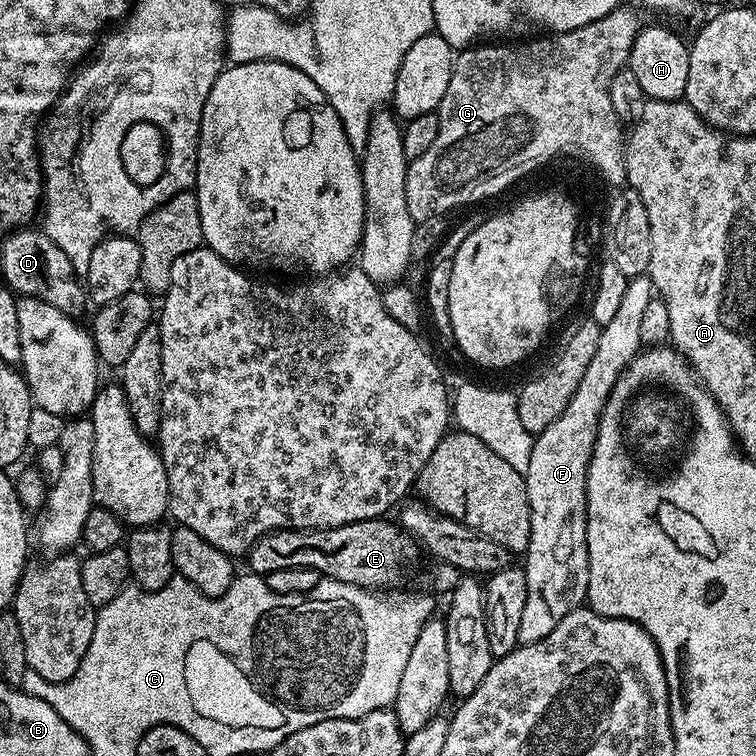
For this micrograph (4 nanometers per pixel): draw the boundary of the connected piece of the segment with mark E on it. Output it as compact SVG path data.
M377 518L375 520L363 520L362 522L354 522L353 524L343 524L337 528L313 528L311 530L307 528L277 528L274 532L267 532L262 534L256 539L252 544L252 549L246 553L246 561L253 573L259 574L263 577L268 577L271 572L278 570L279 568L313 568L318 570L321 577L327 578L329 580L337 580L338 582L346 582L347 584L356 584L360 588L366 588L369 590L388 590L392 583L400 576L400 567L403 566L407 560L412 560L418 553L418 545L415 540L412 539L409 533L403 531L399 523L393 522L392 524L388 521L388 518Z

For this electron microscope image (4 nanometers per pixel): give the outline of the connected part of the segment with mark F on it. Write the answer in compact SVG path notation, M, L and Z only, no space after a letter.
M647 275L633 276L628 281L626 294L622 294L622 306L614 313L610 322L603 324L598 338L598 346L594 350L594 358L590 366L586 366L586 374L582 374L582 382L578 382L578 390L574 398L566 406L566 410L546 430L542 430L532 441L530 450L530 466L523 472L526 482L526 494L530 502L530 542L527 552L522 556L522 567L526 574L526 607L522 610L522 622L518 626L518 645L533 644L566 614L581 607L588 599L588 583L590 582L590 562L588 561L588 543L586 542L586 526L588 525L588 499L586 498L586 474L590 466L590 458L594 450L594 442L600 425L600 415L608 401L608 395L614 390L618 378L624 373L624 367L641 351L642 313L654 299L652 281Z

